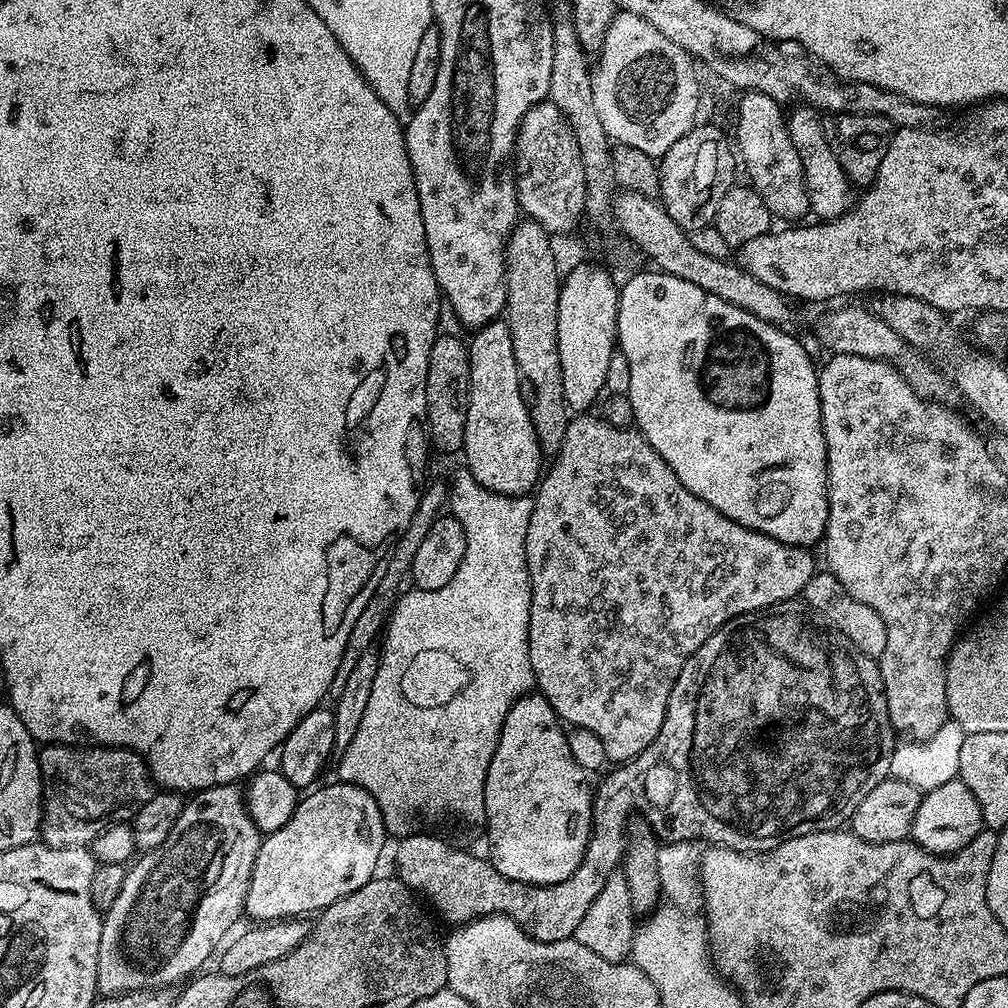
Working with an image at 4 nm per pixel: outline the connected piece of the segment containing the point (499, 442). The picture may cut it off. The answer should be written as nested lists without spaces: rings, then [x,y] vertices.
[[[497,318],[488,324],[484,324],[481,328],[475,329],[473,340],[468,344],[468,353],[470,354],[470,402],[466,410],[466,434],[464,435],[464,447],[462,449],[462,456],[465,456],[466,467],[468,473],[474,477],[475,480],[482,486],[486,486],[490,490],[494,490],[498,494],[506,494],[507,496],[527,496],[539,485],[542,479],[542,467],[540,468],[540,460],[542,461],[542,453],[540,451],[540,443],[534,434],[534,426],[532,425],[532,413],[530,411],[529,401],[524,400],[524,396],[520,393],[522,389],[522,377],[518,370],[518,362],[514,362],[514,342],[510,334],[510,326],[507,319]]]

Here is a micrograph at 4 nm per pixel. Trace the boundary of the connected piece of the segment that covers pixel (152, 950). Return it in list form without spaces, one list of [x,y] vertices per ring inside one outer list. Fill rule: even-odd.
[[[239,783],[219,784],[195,793],[183,805],[180,817],[166,835],[166,840],[158,847],[145,851],[125,871],[118,899],[108,912],[103,913],[97,989],[105,996],[121,996],[123,992],[143,992],[168,988],[176,983],[179,985],[199,973],[203,969],[200,967],[211,958],[212,951],[214,956],[225,943],[229,935],[227,932],[244,912],[244,899],[261,839],[262,834],[254,826],[244,804],[244,792]]]

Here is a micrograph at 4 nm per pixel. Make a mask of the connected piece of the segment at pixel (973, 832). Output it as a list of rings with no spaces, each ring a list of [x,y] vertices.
[[[957,778],[942,782],[942,786],[937,788],[927,789],[921,795],[910,836],[919,848],[924,848],[935,856],[948,856],[952,852],[962,850],[962,846],[972,841],[983,828],[984,819],[978,806],[978,798],[970,794],[970,786],[966,786]]]

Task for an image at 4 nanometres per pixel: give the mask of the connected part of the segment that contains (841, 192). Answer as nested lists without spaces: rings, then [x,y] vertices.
[[[796,106],[793,112],[787,113],[788,133],[790,142],[794,142],[794,150],[798,150],[798,159],[802,162],[802,174],[806,178],[808,191],[808,207],[813,213],[817,212],[821,221],[827,222],[844,215],[854,204],[853,185],[842,170],[838,158],[834,158],[834,150],[826,142],[824,121],[817,109],[807,106]]]

